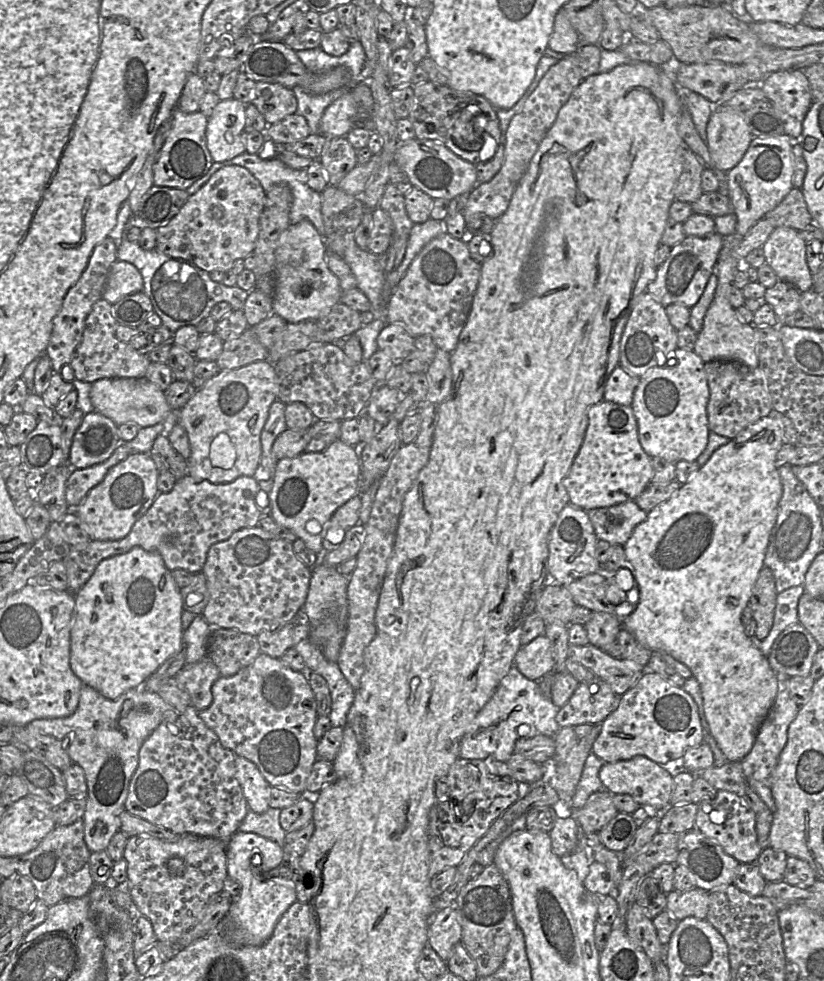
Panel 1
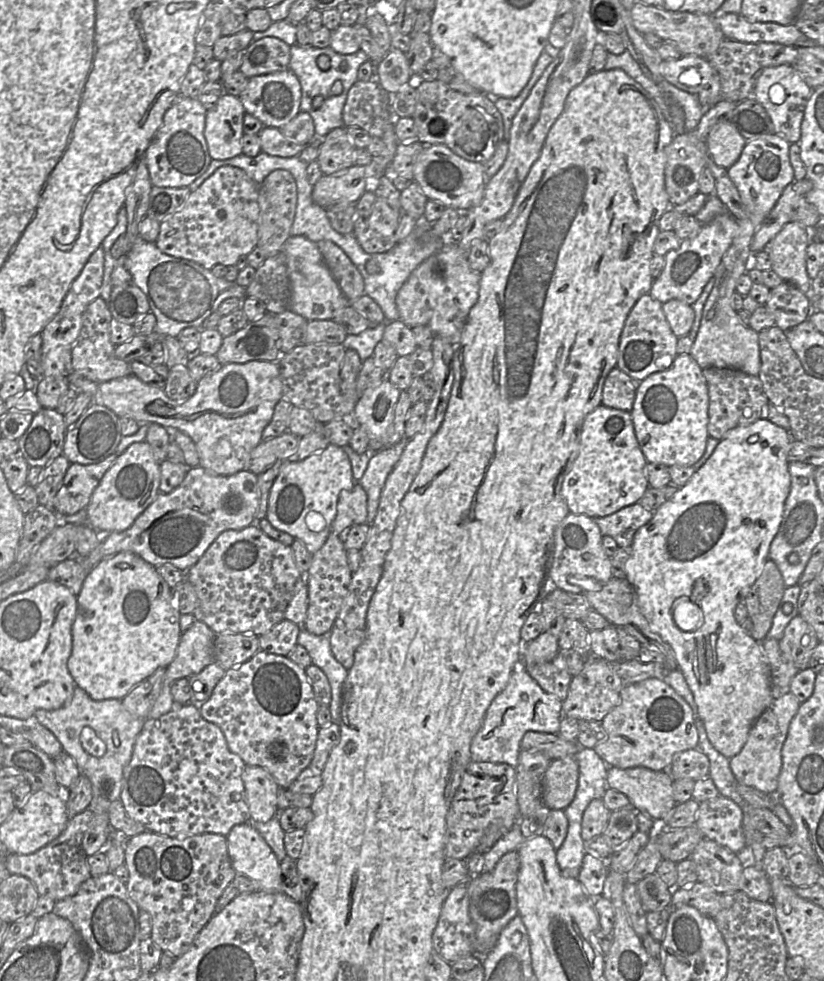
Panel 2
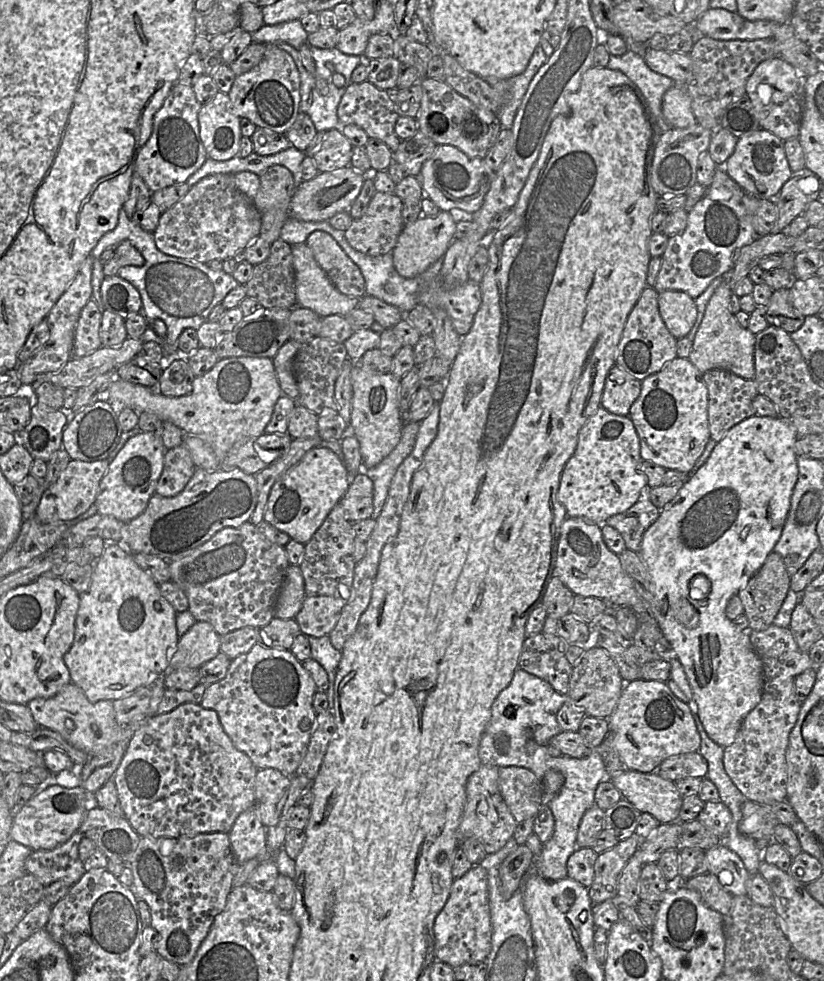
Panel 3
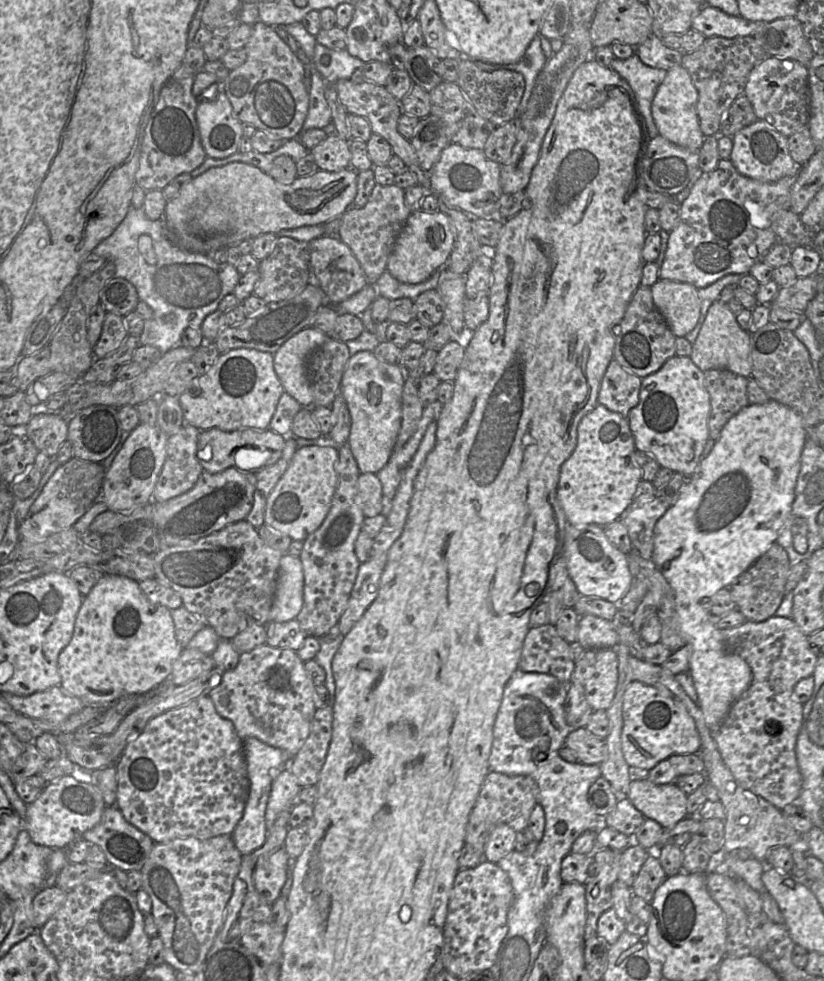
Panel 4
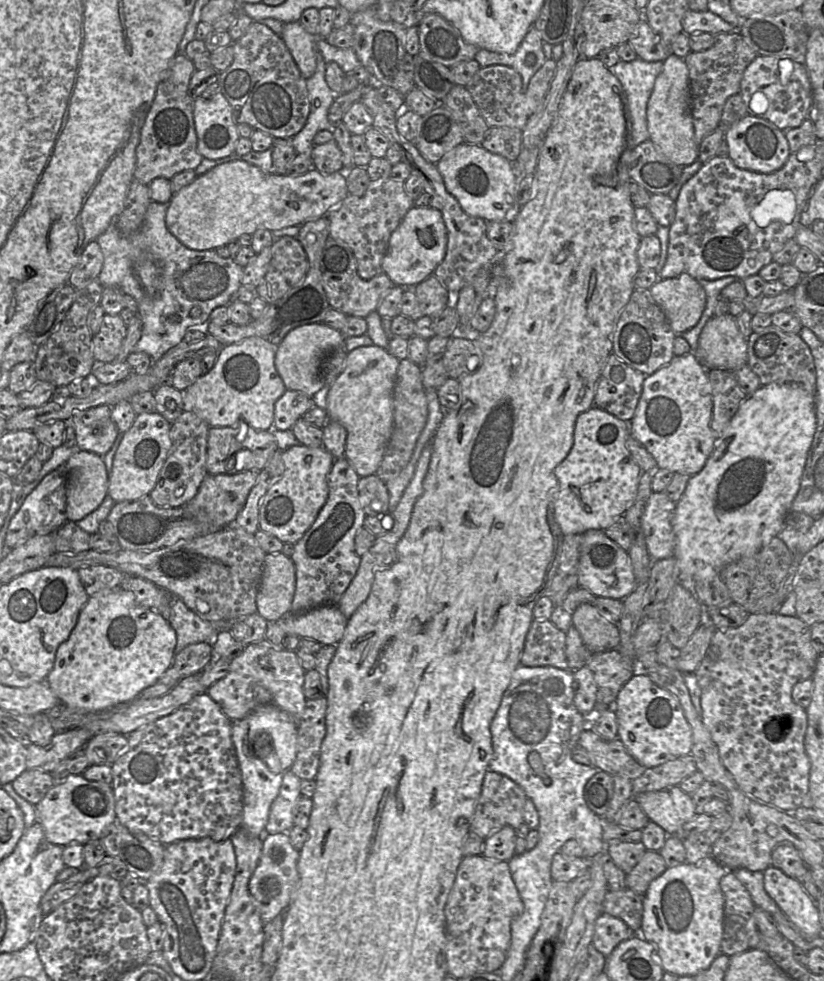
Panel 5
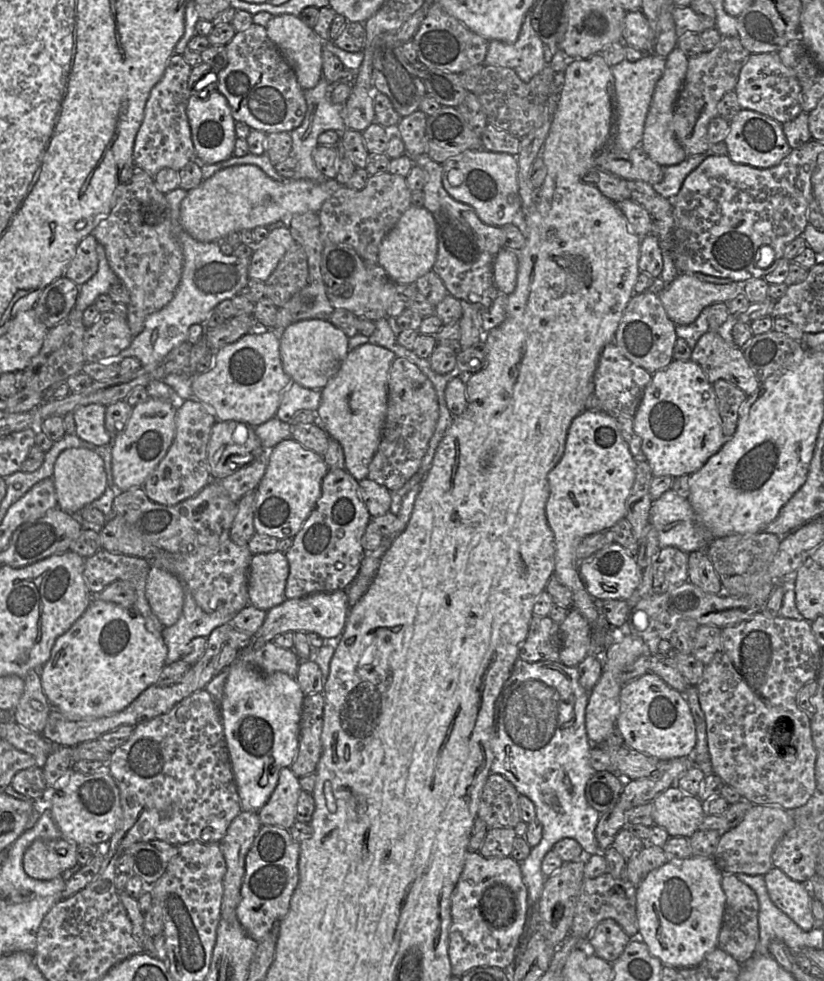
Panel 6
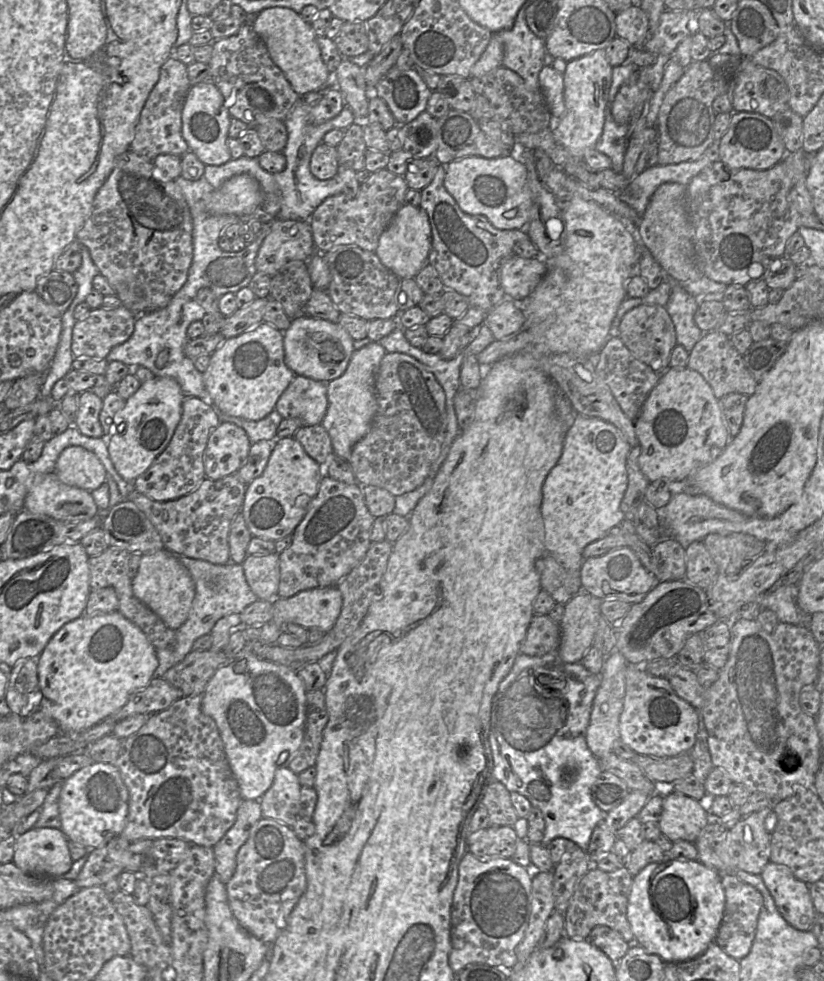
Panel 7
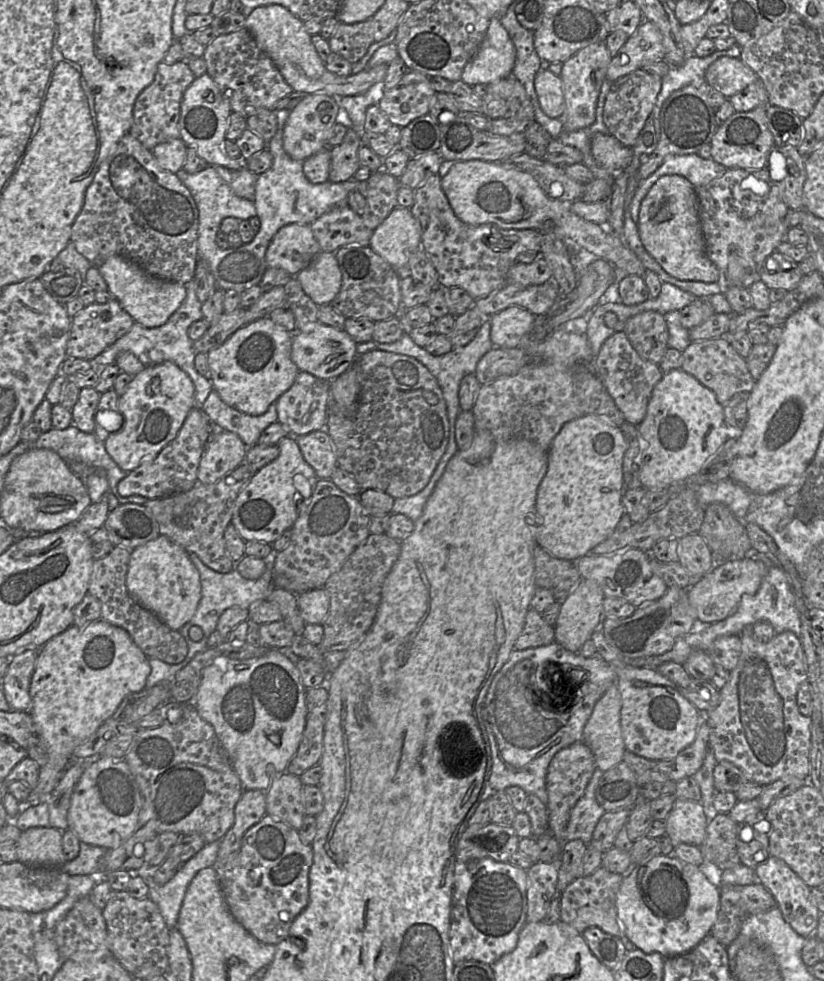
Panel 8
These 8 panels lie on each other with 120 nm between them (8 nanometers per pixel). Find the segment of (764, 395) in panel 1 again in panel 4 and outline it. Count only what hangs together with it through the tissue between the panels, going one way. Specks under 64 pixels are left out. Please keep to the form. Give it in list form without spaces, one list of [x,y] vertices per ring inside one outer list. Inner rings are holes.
[[[727,369],[704,372],[704,385],[710,396],[709,437],[717,440],[726,423],[749,405],[748,378]]]

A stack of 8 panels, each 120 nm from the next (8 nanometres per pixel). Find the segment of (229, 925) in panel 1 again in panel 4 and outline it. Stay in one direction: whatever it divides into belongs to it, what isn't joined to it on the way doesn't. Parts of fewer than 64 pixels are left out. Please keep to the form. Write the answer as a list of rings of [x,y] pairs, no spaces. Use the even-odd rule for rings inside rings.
[[[254,737],[245,739],[243,748],[249,777],[249,792],[243,815],[232,833],[232,839],[241,855],[248,855],[262,847],[267,839],[265,813],[272,783],[277,774],[288,768],[290,759],[281,749],[267,745]]]

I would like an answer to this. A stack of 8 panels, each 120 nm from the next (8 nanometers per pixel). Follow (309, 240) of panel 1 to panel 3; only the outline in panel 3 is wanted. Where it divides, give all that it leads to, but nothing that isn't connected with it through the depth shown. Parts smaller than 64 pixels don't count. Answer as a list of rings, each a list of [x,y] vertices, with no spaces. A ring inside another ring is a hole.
[[[304,244],[292,246],[293,267],[295,271],[297,307],[308,308],[320,317],[329,315],[347,315],[359,306],[359,298],[341,293],[319,266],[310,248]]]

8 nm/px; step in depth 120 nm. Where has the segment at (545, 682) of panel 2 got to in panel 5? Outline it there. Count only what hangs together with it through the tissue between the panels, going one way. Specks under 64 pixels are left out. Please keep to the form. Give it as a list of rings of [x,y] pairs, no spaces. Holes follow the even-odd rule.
[[[533,619],[527,632],[520,664],[526,667],[568,669],[566,634],[549,619]]]

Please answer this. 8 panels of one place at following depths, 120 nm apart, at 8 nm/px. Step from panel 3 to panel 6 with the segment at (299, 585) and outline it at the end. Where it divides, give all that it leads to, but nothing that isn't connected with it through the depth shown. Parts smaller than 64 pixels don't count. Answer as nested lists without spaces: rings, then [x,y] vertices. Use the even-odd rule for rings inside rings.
[[[273,551],[252,556],[248,570],[249,602],[269,611],[285,599],[289,563],[284,553]]]

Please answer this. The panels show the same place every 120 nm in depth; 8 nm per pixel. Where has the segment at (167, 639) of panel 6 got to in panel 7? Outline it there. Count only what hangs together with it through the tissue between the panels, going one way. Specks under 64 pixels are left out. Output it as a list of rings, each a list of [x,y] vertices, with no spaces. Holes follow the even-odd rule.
[[[177,553],[173,555],[188,569],[195,584],[195,596],[188,618],[175,631],[175,647],[156,650],[159,664],[154,678],[162,678],[166,671],[181,662],[193,650],[192,646],[195,640],[209,634],[219,619],[229,614],[240,614],[248,605],[258,600],[245,579],[242,563],[213,564]]]

